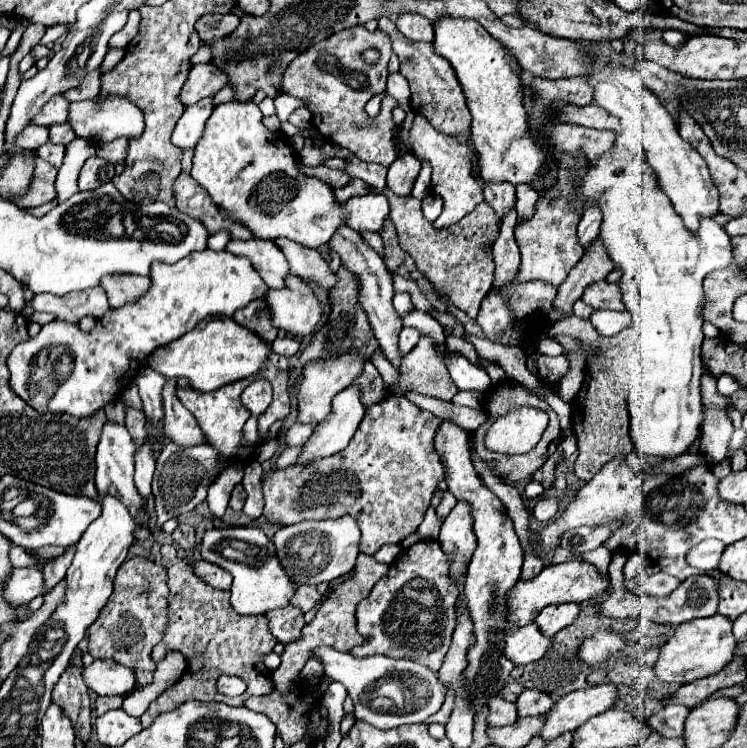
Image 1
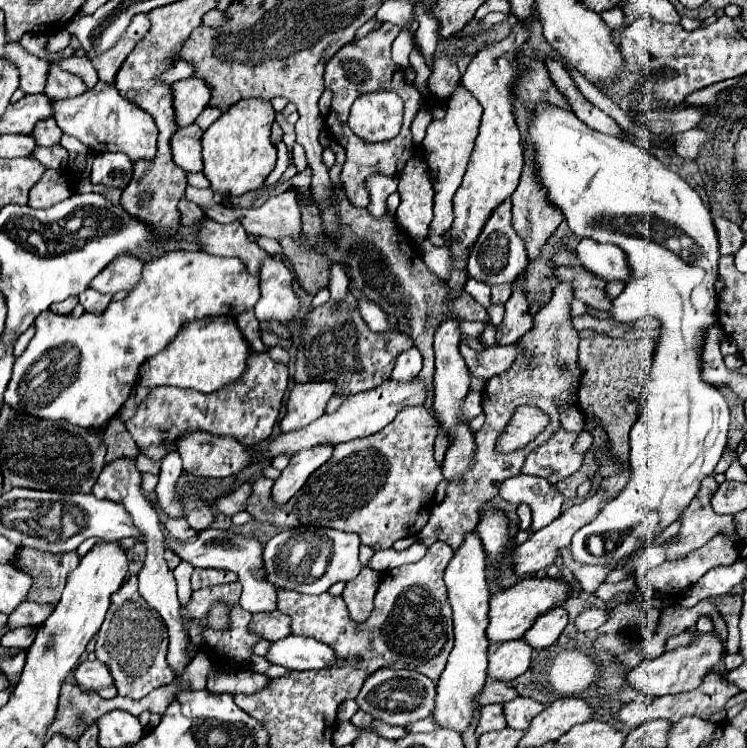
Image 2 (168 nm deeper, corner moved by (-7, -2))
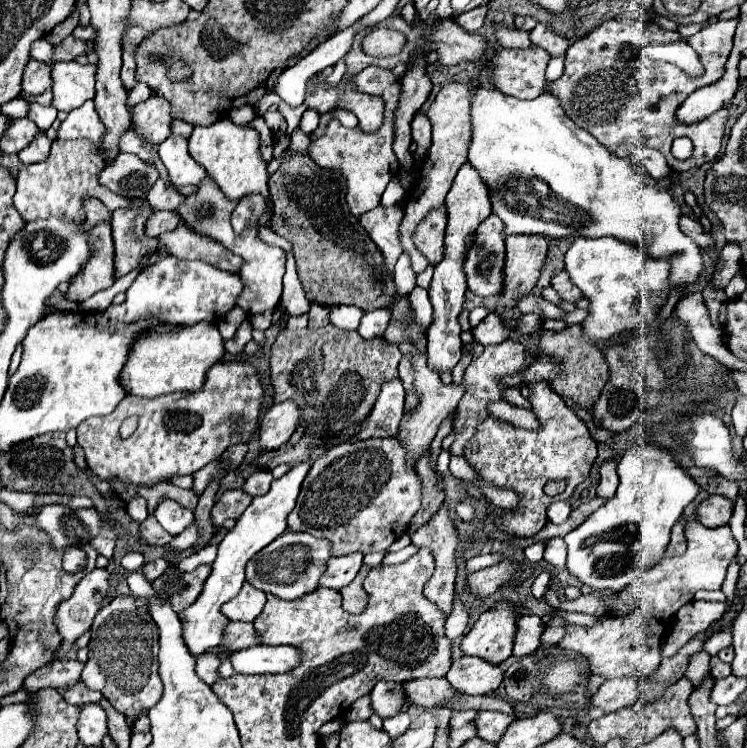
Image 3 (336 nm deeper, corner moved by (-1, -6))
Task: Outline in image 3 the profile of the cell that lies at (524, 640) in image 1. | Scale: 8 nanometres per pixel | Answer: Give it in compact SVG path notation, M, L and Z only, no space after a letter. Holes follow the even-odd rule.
M463 655L453 661L445 679L461 695L489 695L501 685L503 671L499 665L485 663L479 657Z

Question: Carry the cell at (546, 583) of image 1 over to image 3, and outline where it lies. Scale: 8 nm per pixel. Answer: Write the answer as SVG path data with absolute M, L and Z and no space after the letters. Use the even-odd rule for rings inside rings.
M505 601L497 603L491 611L483 613L473 629L463 637L461 651L493 665L503 663L511 655L519 613L519 607L509 607Z

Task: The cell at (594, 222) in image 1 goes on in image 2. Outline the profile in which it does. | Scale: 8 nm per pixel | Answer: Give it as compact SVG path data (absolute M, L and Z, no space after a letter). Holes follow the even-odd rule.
M581 239L577 245L577 257L583 267L605 281L627 281L629 267L625 261L625 253L611 243L597 243L593 239Z

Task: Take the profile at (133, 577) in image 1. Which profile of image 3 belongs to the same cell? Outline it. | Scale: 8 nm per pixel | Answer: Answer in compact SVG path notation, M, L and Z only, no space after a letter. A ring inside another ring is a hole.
M115 597L103 605L91 625L89 661L81 673L83 683L89 689L101 691L109 703L125 715L129 727L133 727L141 711L157 705L163 693L163 685L157 673L159 629L147 611L135 605L133 597Z

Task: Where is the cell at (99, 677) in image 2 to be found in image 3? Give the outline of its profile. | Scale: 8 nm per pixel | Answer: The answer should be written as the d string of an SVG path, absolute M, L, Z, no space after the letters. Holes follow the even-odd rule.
M55 659L47 665L43 665L41 669L37 669L35 673L27 675L23 681L23 689L45 689L45 687L53 687L53 689L63 689L69 687L73 683L79 681L83 671L83 663L81 661L67 661L67 659Z

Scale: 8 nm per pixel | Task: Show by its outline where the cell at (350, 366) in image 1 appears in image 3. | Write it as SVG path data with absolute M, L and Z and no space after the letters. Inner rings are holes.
M293 401L275 403L261 419L259 425L259 449L261 453L275 451L289 441L293 431L297 429L297 421L301 411Z

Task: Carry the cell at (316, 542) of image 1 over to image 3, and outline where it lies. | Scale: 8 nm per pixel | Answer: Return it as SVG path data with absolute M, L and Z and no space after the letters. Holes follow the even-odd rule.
M283 533L273 543L269 543L245 569L245 581L259 591L273 593L281 599L297 599L319 587L319 577L325 571L325 563L331 557L329 541L317 539L309 533Z

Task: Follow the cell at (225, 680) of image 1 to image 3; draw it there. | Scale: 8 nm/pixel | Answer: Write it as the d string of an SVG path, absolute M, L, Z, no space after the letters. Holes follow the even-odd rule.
M205 653L197 657L197 675L201 681L205 681L207 685L213 685L217 679L217 669L219 669L219 657L213 653Z

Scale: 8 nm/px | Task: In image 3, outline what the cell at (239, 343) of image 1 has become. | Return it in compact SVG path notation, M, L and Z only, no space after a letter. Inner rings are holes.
M197 323L193 327L157 325L137 333L133 349L121 369L119 383L127 393L141 397L159 397L175 391L199 391L205 383L205 371L219 363L225 355L225 347L219 329L211 323Z

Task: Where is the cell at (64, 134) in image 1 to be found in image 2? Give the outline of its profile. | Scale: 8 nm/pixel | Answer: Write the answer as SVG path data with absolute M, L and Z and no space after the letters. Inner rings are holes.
M45 119L45 121L39 121L39 125L35 125L33 137L39 145L49 147L49 145L59 145L63 131L55 125L55 119Z

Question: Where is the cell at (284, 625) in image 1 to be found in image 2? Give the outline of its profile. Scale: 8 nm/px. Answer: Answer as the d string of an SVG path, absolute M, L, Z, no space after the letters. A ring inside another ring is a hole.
M271 611L271 613L255 613L251 621L251 631L261 635L263 639L269 641L279 641L281 637L291 635L291 617L287 617L281 611Z

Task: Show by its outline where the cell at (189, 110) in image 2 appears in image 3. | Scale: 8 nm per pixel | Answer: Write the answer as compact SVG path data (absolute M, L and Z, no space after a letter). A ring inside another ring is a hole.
M149 97L131 109L133 129L147 137L145 141L153 141L153 145L159 145L171 135L171 121L173 117L169 113L169 103L161 97Z

